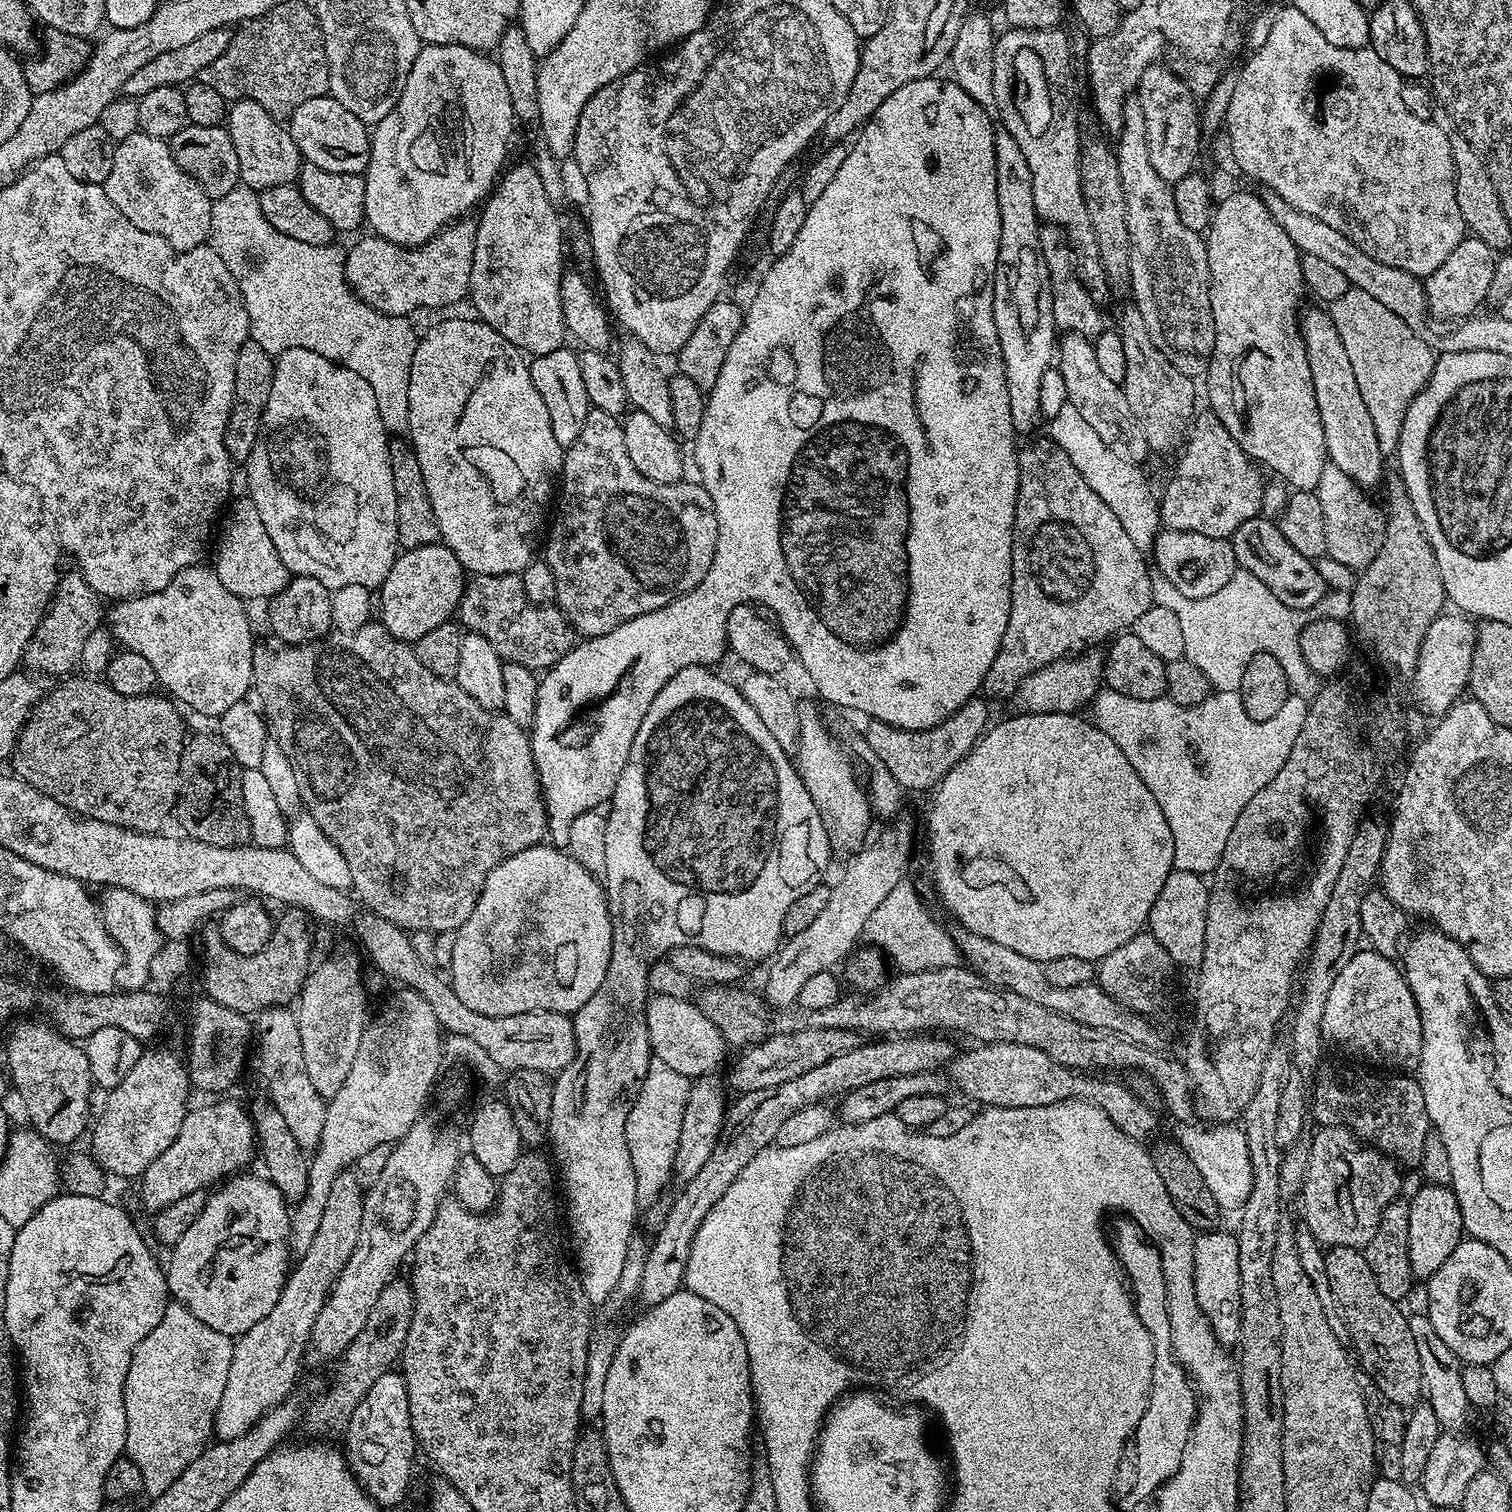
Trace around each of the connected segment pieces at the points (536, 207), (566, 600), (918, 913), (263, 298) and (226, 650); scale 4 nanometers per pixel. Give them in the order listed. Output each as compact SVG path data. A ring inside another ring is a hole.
M535 163L516 164L501 175L487 200L479 209L474 238L474 266L470 270L470 301L476 307L475 315L483 320L502 338L506 338L515 348L529 357L550 354L565 347L566 329L562 318L562 294L560 283L566 271L566 232L560 225L560 216L556 213L557 205L546 194L542 178L538 178Z
M589 407L582 434L578 434L564 454L558 503L546 532L548 545L542 548L543 559L554 570L555 605L581 637L610 634L622 622L666 606L674 598L694 590L706 578L706 570L714 562L718 518L704 485L684 483L659 484L646 478L626 454L623 423L602 409Z
M903 880L898 883L870 914L864 927L865 939L905 972L924 972L926 969L955 968L962 960L951 933L937 924L924 906L917 890Z
M238 186L234 190L230 190L230 194L222 194L215 197L212 201L210 246L218 254L218 258L222 258L222 262L226 262L226 266L232 271L232 277L240 281L240 293L244 299L246 314L248 315L248 335L251 343L262 346L262 350L266 350L268 355L273 358L279 356L281 352L288 348L314 350L314 354L322 354L322 358L326 358L335 364L340 364L346 370L354 370L354 374L358 374L358 378L363 378L365 382L370 382L370 390L374 393L374 402L378 402L378 418L382 418L384 429L393 437L400 438L407 433L410 426L410 366L412 365L414 350L418 343L418 332L412 329L411 323L413 321L409 317L382 314L357 298L356 293L352 291L352 287L346 282L344 277L346 252L343 247L340 249L338 244L333 242L326 246L310 246L307 242L297 242L295 238L290 238L286 234L278 234L278 230L274 230L274 226L270 226L270 222L266 222L266 218L262 214L259 195L252 188Z
M203 563L191 564L191 566L189 566L188 568L183 568L182 571L176 575L175 581L169 584L168 587L163 588L162 590L158 590L157 592L141 592L139 596L129 596L125 599L115 601L115 603L111 605L113 608L110 609L109 612L107 609L106 628L108 632L111 633L113 641L115 641L115 643L119 645L121 649L133 652L134 654L142 654L142 658L146 658L146 662L150 662L150 666L154 666L154 674L156 675L156 679L160 688L172 688L174 692L179 692L180 696L183 696L184 699L188 700L189 704L194 704L196 708L203 709L204 712L219 712L219 710L224 708L225 705L231 704L232 700L236 699L237 696L247 697L249 695L250 689L252 688L252 646L254 643L254 637L252 637L252 624L250 621L248 621L248 612L246 609L244 609L244 607L246 607L245 601L226 590L226 587L222 586L222 583L220 583L220 581L218 580L218 574L213 572L213 569L211 567L204 567L205 565Z

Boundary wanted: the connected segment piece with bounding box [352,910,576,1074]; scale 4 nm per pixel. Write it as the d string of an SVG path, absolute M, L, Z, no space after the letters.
M359 910L352 916L352 928L364 947L363 955L372 959L372 964L384 976L397 980L397 985L410 988L418 993L426 1002L430 1002L430 1010L434 1010L434 1018L438 1018L441 1027L447 1033L465 1035L472 1038L482 1050L507 1070L536 1070L547 1074L555 1074L565 1068L576 1055L576 1039L572 1033L574 1020L567 1012L526 1012L509 1016L491 1016L478 1014L465 1006L462 998L453 990L451 983L444 980L435 967L424 964L418 952L411 946L410 935L394 922L377 916L371 910Z

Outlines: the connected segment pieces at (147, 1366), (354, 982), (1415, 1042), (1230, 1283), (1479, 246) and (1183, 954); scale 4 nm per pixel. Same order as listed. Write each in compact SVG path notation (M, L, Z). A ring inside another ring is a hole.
M175 1302L165 1303L160 1320L136 1343L122 1385L123 1451L138 1466L145 1489L164 1492L209 1443L233 1343L233 1337L210 1330Z
M336 952L333 956L328 956L320 965L313 967L309 971L308 976L304 980L304 986L300 989L298 999L294 1004L296 1013L296 1021L298 1022L298 1034L302 1034L302 1062L306 1062L306 1074L310 1076L310 1082L314 1084L314 1090L325 1098L331 1098L333 1094L340 1088L342 1082L346 1078L346 1074L350 1072L350 1066L354 1062L354 1054L358 1054L358 1042L362 1038L366 1027L366 1016L364 1020L364 988L360 982L360 960L361 957L355 956L352 952Z
M1360 950L1350 962L1346 962L1342 974L1334 981L1330 989L1330 998L1326 998L1326 1010L1322 1014L1322 1032L1324 1040L1338 1044L1350 1052L1365 1056L1369 1065L1385 1064L1388 1070L1416 1070L1420 1066L1422 1054L1422 1018L1414 1002L1414 994L1404 981L1403 971L1396 968L1391 959L1371 950Z
M1204 1230L1194 1242L1194 1294L1200 1313L1210 1322L1212 1330L1225 1345L1237 1343L1240 1334L1240 1287L1238 1286L1238 1242L1231 1231Z
M1465 235L1464 240L1458 242L1454 254L1450 254L1450 258L1446 258L1446 262L1442 262L1442 266L1424 280L1429 313L1433 317L1441 316L1444 322L1473 315L1479 309L1476 307L1485 303L1497 259L1497 249L1486 246L1486 242L1474 235Z
M1173 870L1162 882L1162 890L1158 890L1158 898L1154 898L1154 906L1148 915L1147 931L1170 954L1173 965L1184 968L1199 969L1206 942L1206 914L1208 913L1208 889L1205 877L1198 872Z

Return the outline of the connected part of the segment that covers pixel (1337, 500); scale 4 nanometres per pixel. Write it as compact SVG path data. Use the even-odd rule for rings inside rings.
M1331 462L1322 470L1318 486L1314 489L1318 502L1322 502L1322 514L1326 518L1326 556L1353 570L1370 566L1383 544L1385 513L1372 505L1367 491Z

